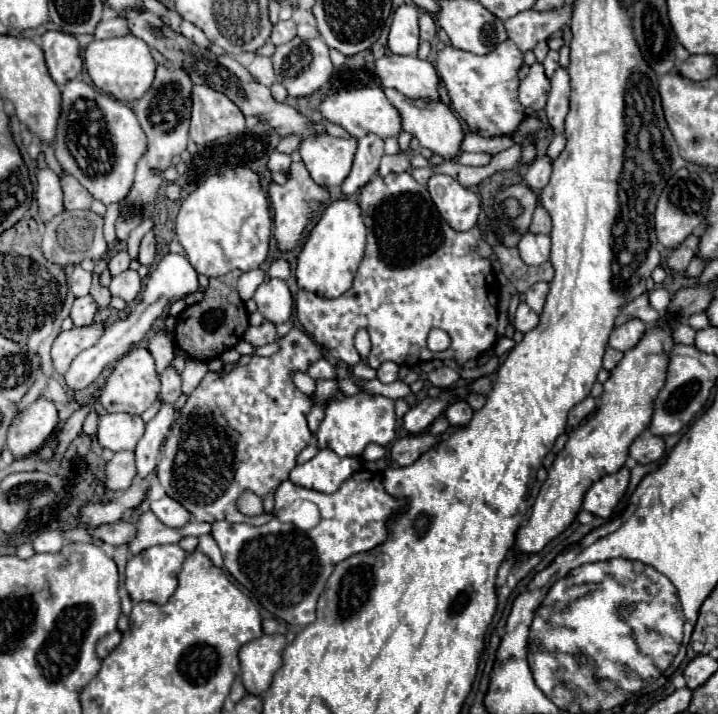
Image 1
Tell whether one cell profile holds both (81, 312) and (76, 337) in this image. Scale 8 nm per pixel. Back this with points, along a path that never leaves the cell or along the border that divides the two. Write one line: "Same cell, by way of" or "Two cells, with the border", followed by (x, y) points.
Two cells, with the border (71, 325), (86, 326), (92, 324), (94, 321)

